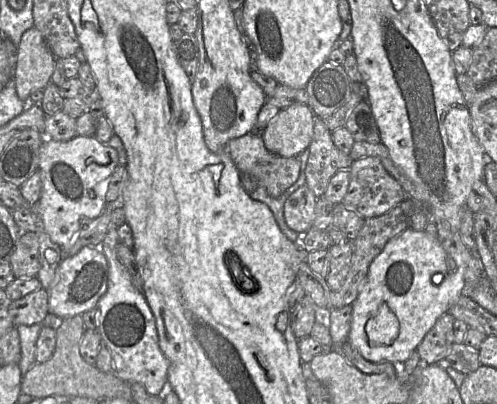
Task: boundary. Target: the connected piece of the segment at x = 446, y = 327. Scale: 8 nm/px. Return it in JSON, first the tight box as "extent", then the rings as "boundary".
{"extent":[417,313,455,364],"boundary":[[[450,313],[443,314],[425,335],[417,347],[421,361],[434,364],[445,359],[454,342],[453,323],[455,318]]]}

